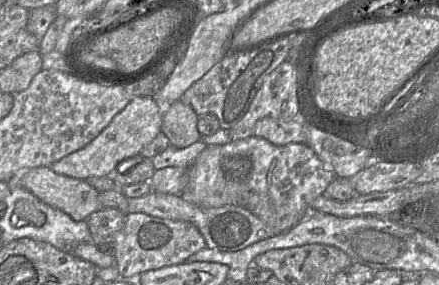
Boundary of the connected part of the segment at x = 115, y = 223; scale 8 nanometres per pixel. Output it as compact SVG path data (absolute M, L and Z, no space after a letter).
M103 207L87 218L91 242L95 245L110 243L126 220L126 214L115 208Z

